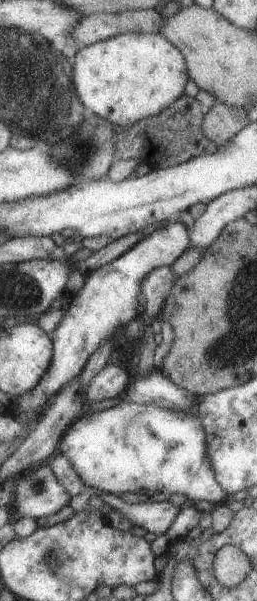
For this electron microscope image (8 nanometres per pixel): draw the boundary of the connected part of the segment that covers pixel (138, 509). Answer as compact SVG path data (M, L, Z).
M103 492L98 496L106 505L117 509L122 516L128 518L134 526L143 527L148 532L157 534L165 533L180 509L167 500L129 504L114 494Z

